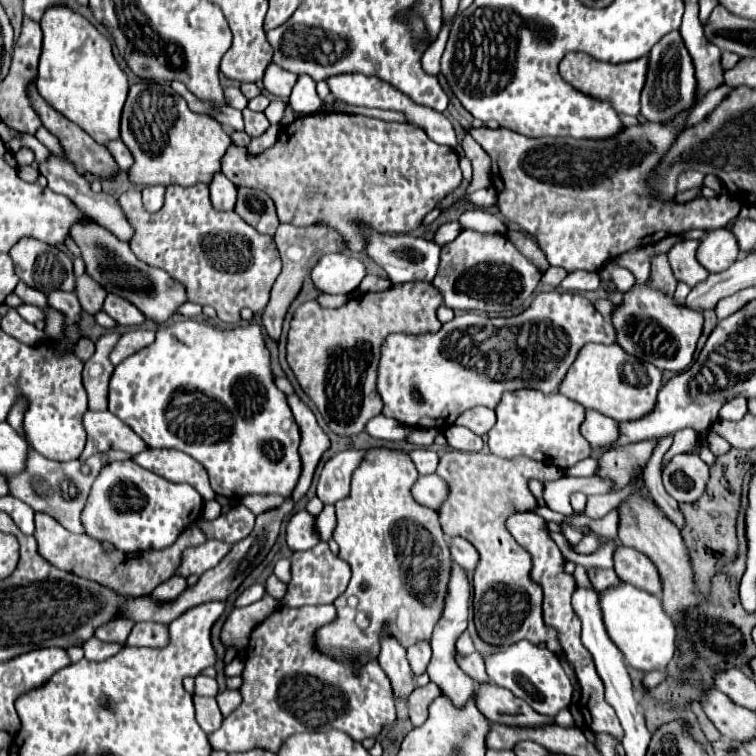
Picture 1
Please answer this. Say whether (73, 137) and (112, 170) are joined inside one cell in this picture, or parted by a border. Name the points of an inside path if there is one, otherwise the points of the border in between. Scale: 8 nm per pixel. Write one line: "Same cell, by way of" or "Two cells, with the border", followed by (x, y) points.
Same cell, by way of (103, 167)

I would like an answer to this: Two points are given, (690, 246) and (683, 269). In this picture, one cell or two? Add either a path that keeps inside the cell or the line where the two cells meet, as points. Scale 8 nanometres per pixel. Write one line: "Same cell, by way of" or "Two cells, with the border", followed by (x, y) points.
Same cell, by way of (682, 258)

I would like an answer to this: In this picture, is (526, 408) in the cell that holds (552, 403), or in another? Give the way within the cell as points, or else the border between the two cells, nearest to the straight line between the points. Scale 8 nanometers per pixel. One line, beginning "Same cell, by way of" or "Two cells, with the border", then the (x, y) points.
Same cell, by way of (539, 406)

